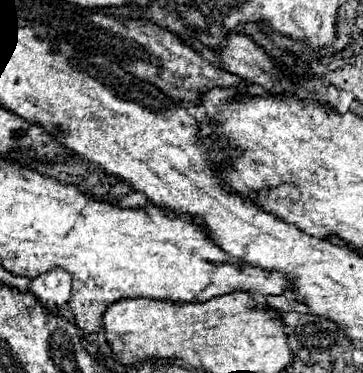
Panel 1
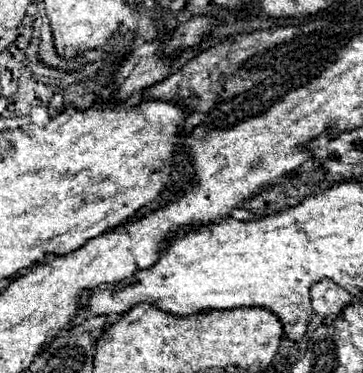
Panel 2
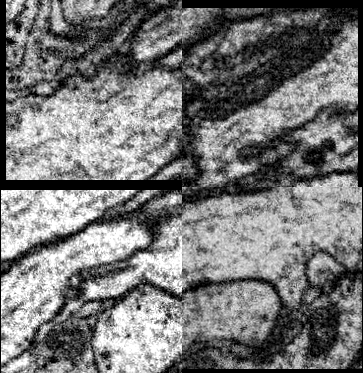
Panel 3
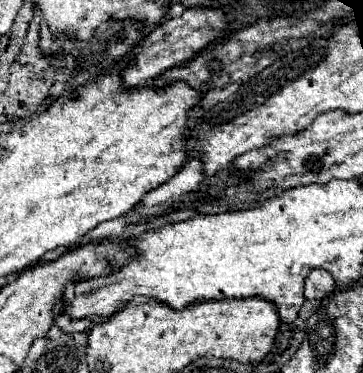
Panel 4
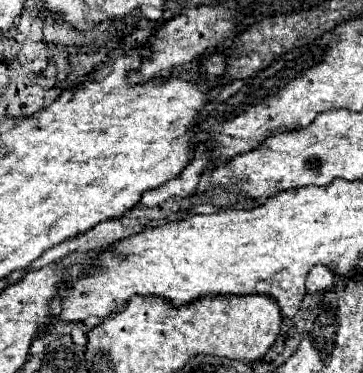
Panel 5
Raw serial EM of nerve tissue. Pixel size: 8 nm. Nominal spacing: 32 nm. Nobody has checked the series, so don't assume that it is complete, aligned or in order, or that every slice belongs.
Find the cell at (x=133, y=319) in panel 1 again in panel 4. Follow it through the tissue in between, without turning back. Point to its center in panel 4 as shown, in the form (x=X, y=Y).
(x=130, y=356)

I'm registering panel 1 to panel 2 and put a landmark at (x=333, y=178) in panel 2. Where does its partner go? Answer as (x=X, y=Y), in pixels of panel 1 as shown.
(x=46, y=165)

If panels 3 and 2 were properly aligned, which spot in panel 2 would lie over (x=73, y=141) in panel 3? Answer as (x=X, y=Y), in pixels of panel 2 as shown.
(x=68, y=168)

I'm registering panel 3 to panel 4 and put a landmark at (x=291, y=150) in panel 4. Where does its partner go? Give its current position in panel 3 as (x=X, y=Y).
(x=292, y=143)

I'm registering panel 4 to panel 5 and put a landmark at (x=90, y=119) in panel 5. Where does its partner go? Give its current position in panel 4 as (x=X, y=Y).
(x=90, y=119)

